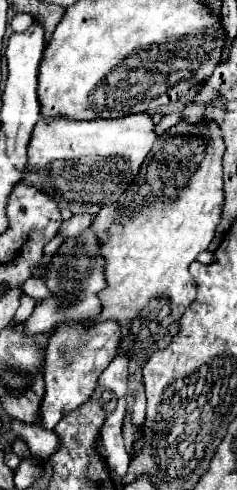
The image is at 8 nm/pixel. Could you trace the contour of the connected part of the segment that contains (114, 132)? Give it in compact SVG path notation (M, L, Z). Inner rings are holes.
M148 113L90 121L40 119L28 143L28 167L24 167L24 179L20 181L52 195L60 209L66 207L74 215L96 215L128 189L152 145L154 123Z

